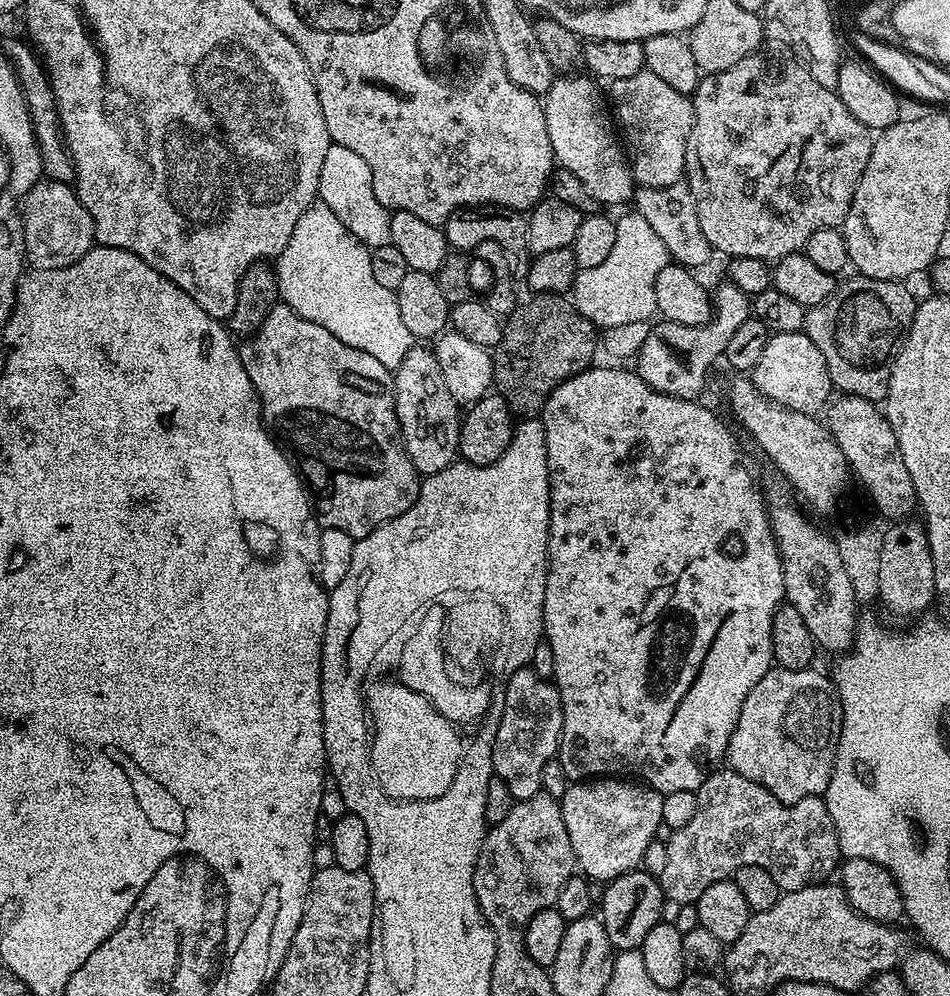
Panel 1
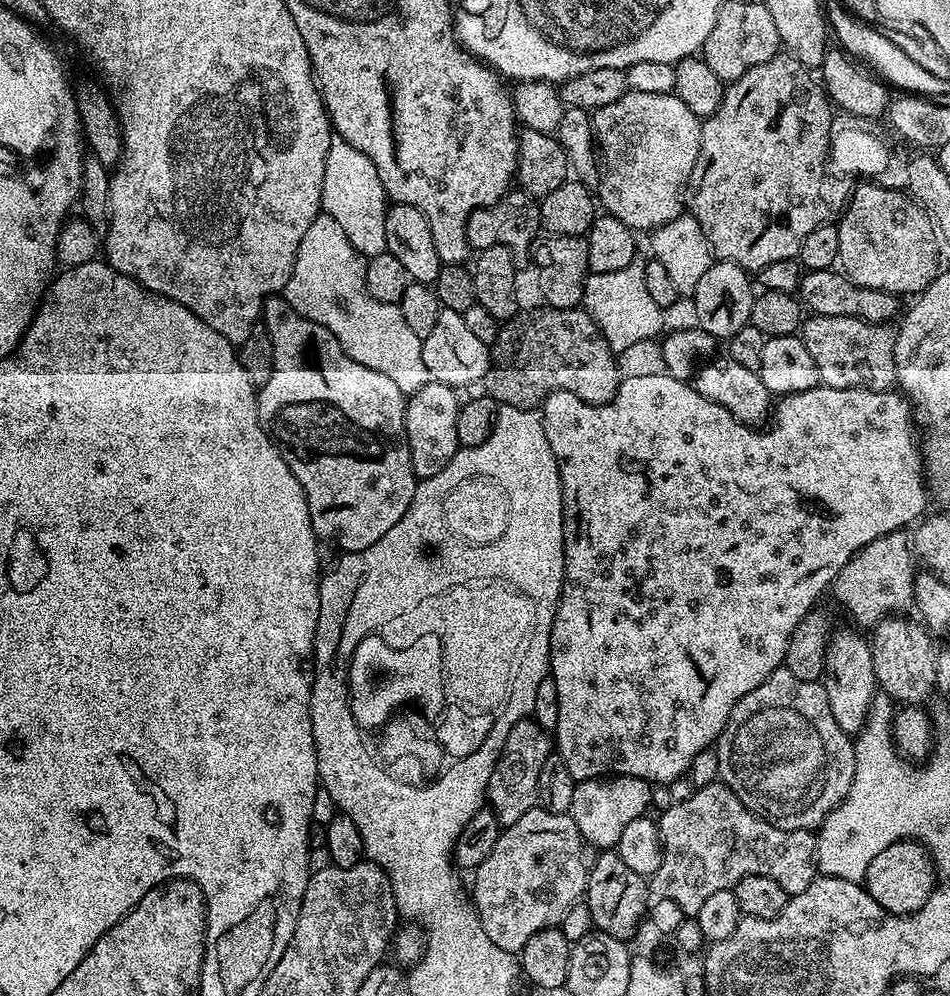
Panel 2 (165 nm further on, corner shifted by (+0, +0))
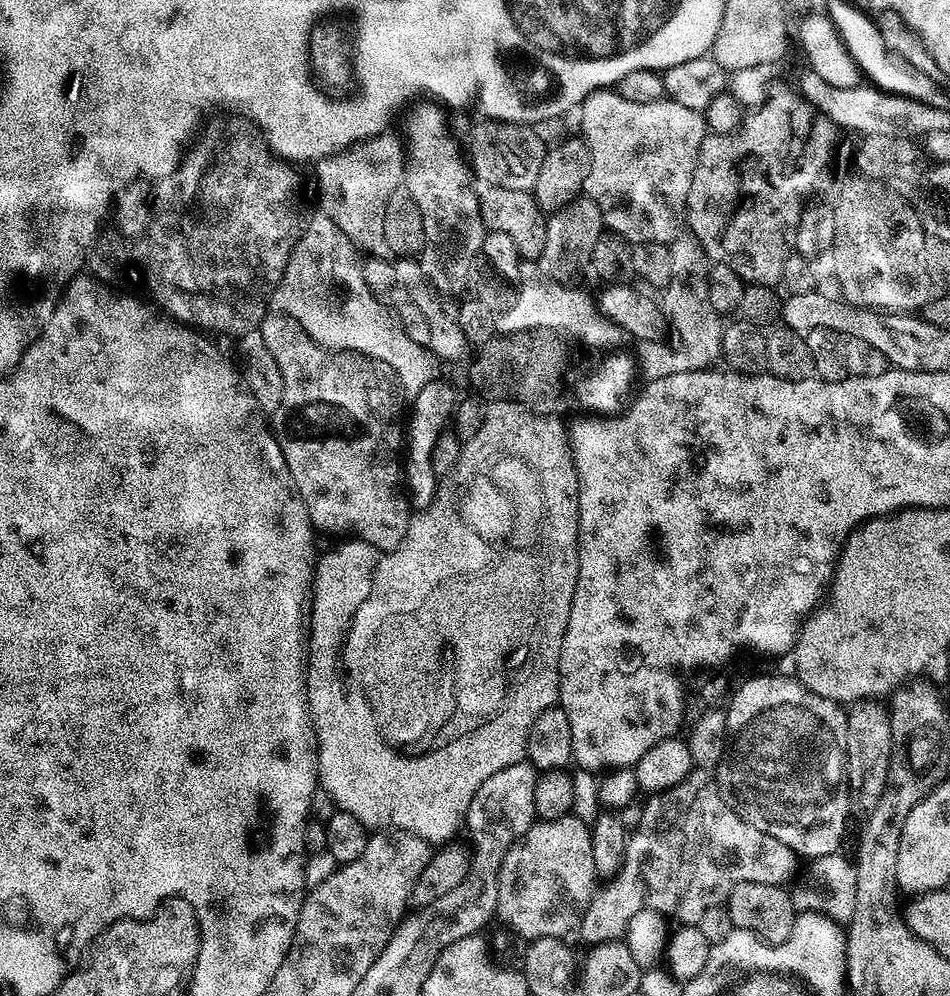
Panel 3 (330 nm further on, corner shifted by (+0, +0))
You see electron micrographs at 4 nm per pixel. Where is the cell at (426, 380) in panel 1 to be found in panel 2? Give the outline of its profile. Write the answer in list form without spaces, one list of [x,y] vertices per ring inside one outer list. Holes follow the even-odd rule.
[[[430,382],[413,396],[407,397],[404,406],[406,434],[412,469],[420,480],[438,474],[461,448],[458,442],[458,414],[462,400],[456,396],[459,396],[457,389],[451,388],[449,384]]]

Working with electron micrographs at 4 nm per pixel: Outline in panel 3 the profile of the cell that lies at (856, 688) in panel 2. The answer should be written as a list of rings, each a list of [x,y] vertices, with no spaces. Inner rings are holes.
[[[860,698],[847,705],[846,738],[844,739],[844,761],[851,799],[867,814],[882,796],[886,774],[892,757],[892,731],[889,709],[879,699]]]

